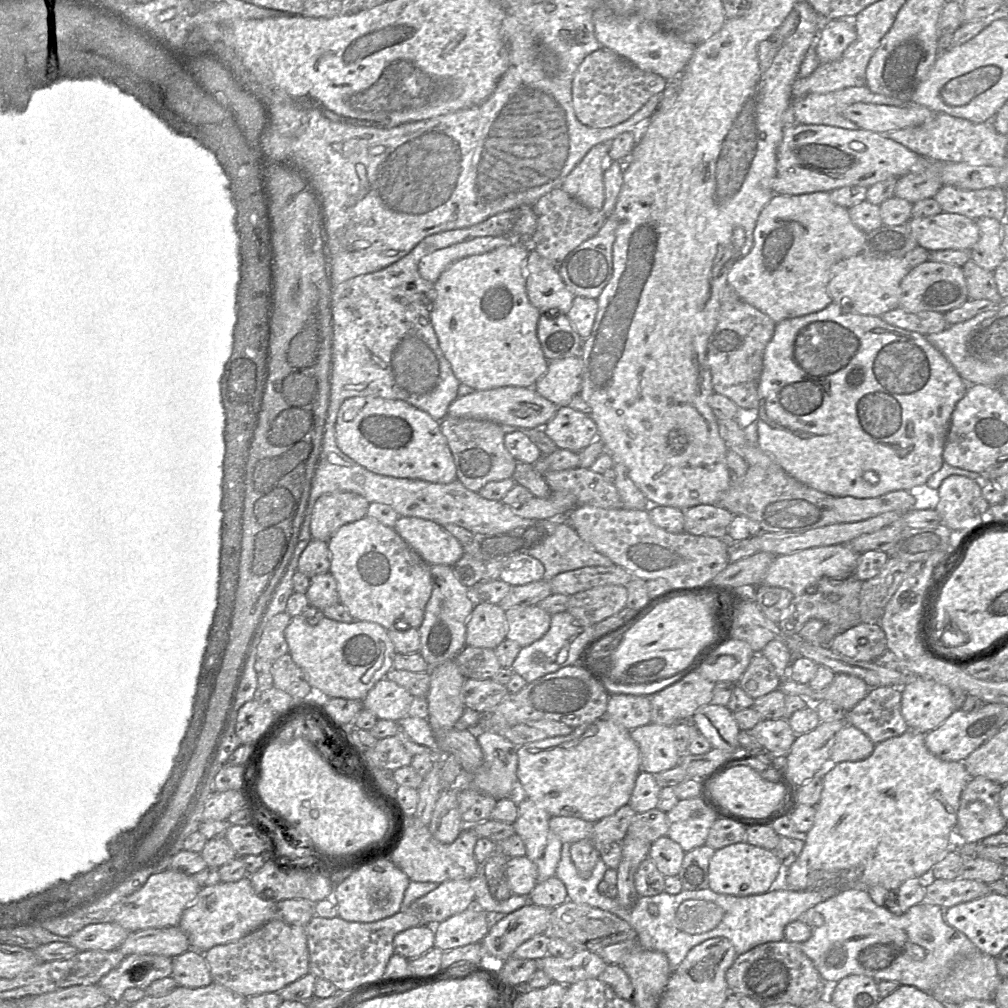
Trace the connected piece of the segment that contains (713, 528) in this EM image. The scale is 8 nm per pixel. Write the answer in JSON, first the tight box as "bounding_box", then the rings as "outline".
{"bounding_box":[681,505,734,539],"outline":[[[698,505],[681,509],[684,531],[698,536],[727,539],[727,529],[734,515],[719,505]]]}

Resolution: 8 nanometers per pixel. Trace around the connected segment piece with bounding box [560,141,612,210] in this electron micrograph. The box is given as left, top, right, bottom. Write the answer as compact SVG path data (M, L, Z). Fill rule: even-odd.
M605 141L592 147L569 172L560 185L565 192L589 210L600 210L604 203L604 171L606 164L612 161L608 159L609 149L610 141Z

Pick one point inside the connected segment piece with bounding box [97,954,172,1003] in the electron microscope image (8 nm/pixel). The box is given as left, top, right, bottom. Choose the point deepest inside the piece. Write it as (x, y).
(138, 971)

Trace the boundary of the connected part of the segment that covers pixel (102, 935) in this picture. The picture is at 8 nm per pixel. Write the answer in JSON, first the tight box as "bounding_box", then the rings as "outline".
{"bounding_box":[69,922,129,952],"outline":[[[115,922],[92,924],[69,937],[69,944],[79,952],[87,950],[110,951],[118,949],[129,931]]]}

